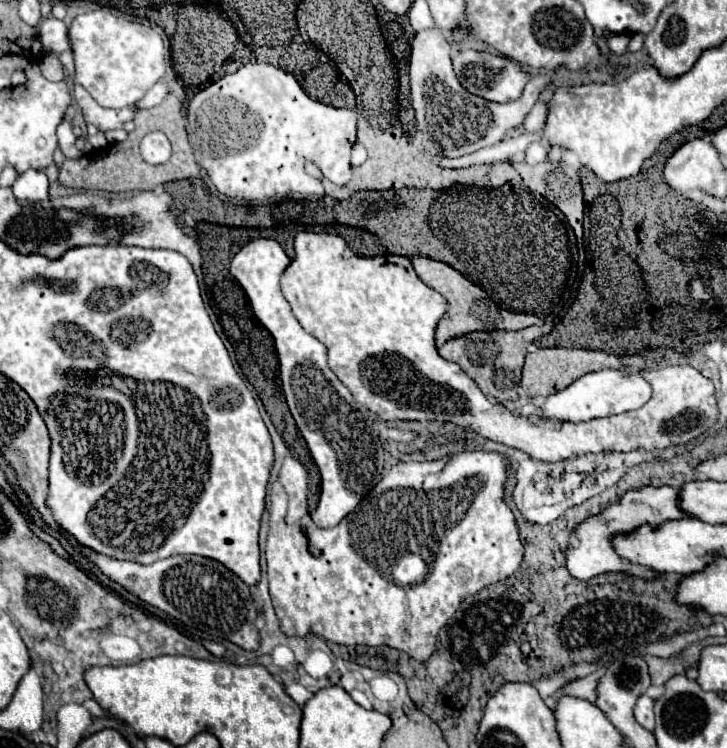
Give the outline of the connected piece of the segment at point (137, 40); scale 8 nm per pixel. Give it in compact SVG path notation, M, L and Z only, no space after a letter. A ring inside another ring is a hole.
M96 9L78 15L70 25L74 53L74 81L82 85L102 107L134 105L156 81L164 77L164 41L152 25L128 21L126 17Z

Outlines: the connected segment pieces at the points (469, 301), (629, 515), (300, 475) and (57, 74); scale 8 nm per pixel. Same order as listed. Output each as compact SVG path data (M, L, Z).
M410 257L418 277L432 287L434 291L438 291L446 303L448 303L448 311L446 315L440 319L438 327L436 327L436 343L442 345L444 341L464 335L468 331L482 331L482 329L506 329L506 331L518 331L518 329L526 329L530 325L544 325L546 321L542 321L542 317L534 317L534 313L510 313L506 309L500 309L488 295L484 289L480 289L478 285L474 285L472 281L468 281L462 273L458 273L454 267L450 267L444 261L436 261L430 257Z
M644 485L640 489L630 489L618 501L608 503L598 515L590 515L580 525L574 527L572 533L578 539L578 545L568 545L566 547L566 551L564 551L566 569L570 571L572 577L582 579L582 581L586 581L590 577L596 577L596 575L602 575L606 571L612 571L612 573L624 571L624 573L630 573L630 575L640 575L644 579L650 579L650 577L654 577L654 571L618 557L614 553L612 545L610 545L610 537L616 531L626 533L626 531L630 531L630 529L634 529L634 527L638 527L642 523L660 525L662 521L682 519L682 517L688 517L688 515L678 509L678 491L674 487L668 487L668 485L662 485L662 487Z
M288 455L288 457L284 457L284 463L280 467L278 481L282 483L282 487L288 493L288 515L286 515L286 521L294 523L302 515L308 513L308 505L306 505L308 473L306 473L304 465L298 459Z
M46 57L40 65L42 69L42 75L50 81L62 81L64 79L64 69L62 69L62 63L58 61L58 57Z

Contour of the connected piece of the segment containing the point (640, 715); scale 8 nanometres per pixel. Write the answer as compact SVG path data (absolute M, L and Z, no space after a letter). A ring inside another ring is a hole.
M640 695L638 701L636 701L636 705L634 705L634 717L636 717L636 721L642 727L646 727L648 731L654 729L654 711L652 711L652 707L654 707L654 701L648 695Z

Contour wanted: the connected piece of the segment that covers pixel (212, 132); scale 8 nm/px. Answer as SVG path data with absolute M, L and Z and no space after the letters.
M252 61L242 65L236 73L224 75L220 81L194 95L188 105L188 135L197 164L206 169L209 179L202 181L212 193L212 199L216 197L221 201L225 197L242 199L245 203L274 205L312 193L318 199L326 201L326 193L314 189L314 177L308 177L304 165L308 161L314 161L320 167L322 175L336 185L346 185L350 181L350 149L356 143L356 111L336 109L326 103L314 101L306 93L302 93L302 87L294 75L270 63Z

